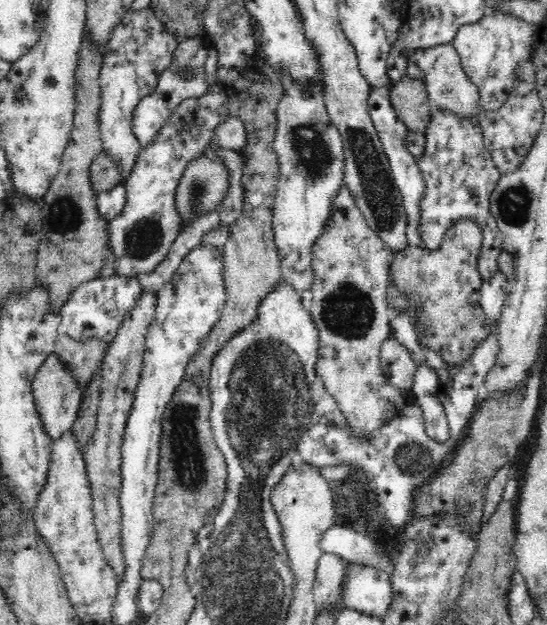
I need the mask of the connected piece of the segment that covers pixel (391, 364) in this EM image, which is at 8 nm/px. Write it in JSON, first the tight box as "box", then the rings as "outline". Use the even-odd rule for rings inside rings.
{"box":[380,336,417,404],"outline":[[[393,336],[388,341],[383,342],[380,365],[388,379],[388,384],[397,387],[402,393],[405,393],[405,399],[409,403],[415,404],[412,386],[417,366],[413,362],[411,354],[405,350],[405,346],[397,342]]]}

